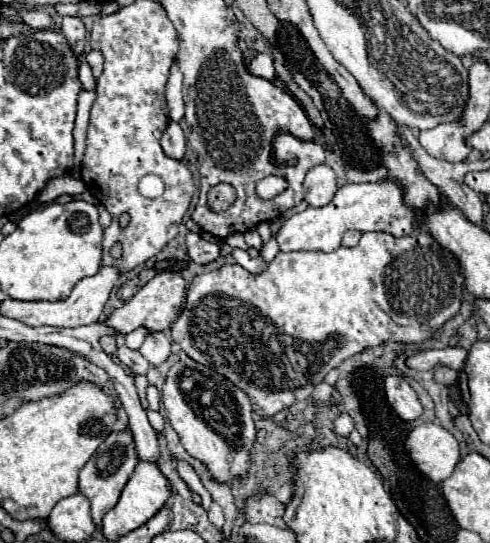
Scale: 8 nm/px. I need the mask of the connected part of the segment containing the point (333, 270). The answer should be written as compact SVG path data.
M419 231L417 235L409 235L409 237L391 237L387 233L363 233L361 241L355 247L339 247L331 253L323 253L323 251L291 251L291 253L277 253L277 257L269 263L267 271L261 275L249 275L243 267L239 265L225 265L217 271L205 273L205 275L197 275L191 285L189 285L189 295L187 295L187 303L185 309L181 311L179 319L171 325L171 333L173 333L173 341L177 341L181 345L181 349L195 359L197 363L209 365L215 371L219 371L221 375L225 375L231 383L235 383L237 387L241 387L251 403L253 403L253 413L259 417L273 417L283 409L289 409L291 405L295 405L297 401L307 401L315 387L325 379L325 375L339 367L345 359L365 351L365 349L373 349L385 343L425 343L433 337L435 329L441 329L449 319L453 319L461 305L463 305L463 287L465 287L465 277L461 273L461 265L457 263L457 257L451 251L445 251L445 247L441 247L433 235L429 235L427 231Z

